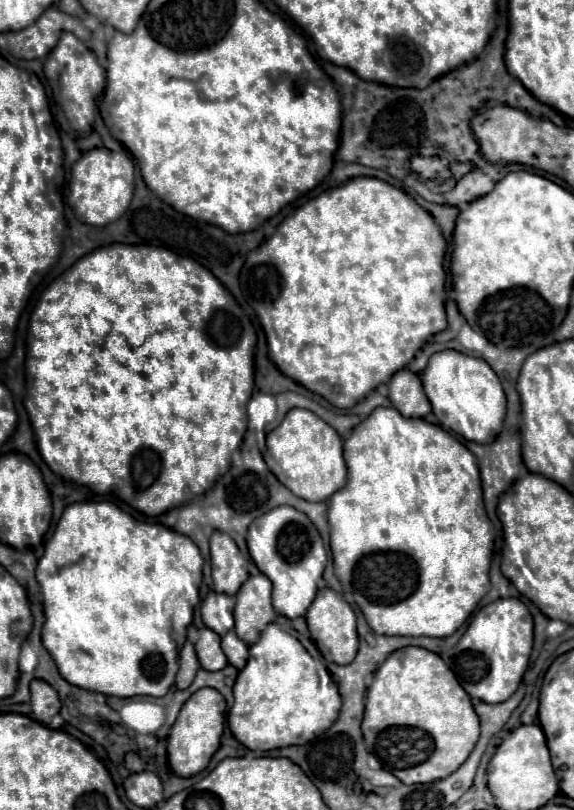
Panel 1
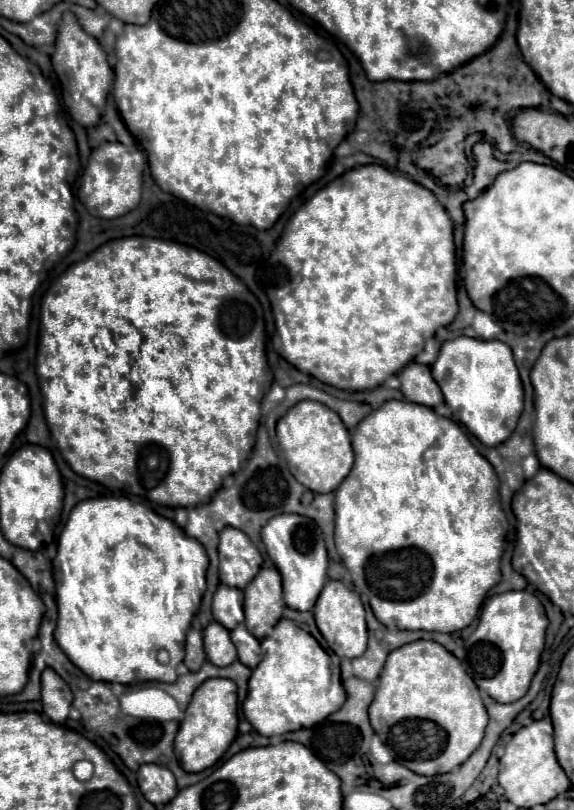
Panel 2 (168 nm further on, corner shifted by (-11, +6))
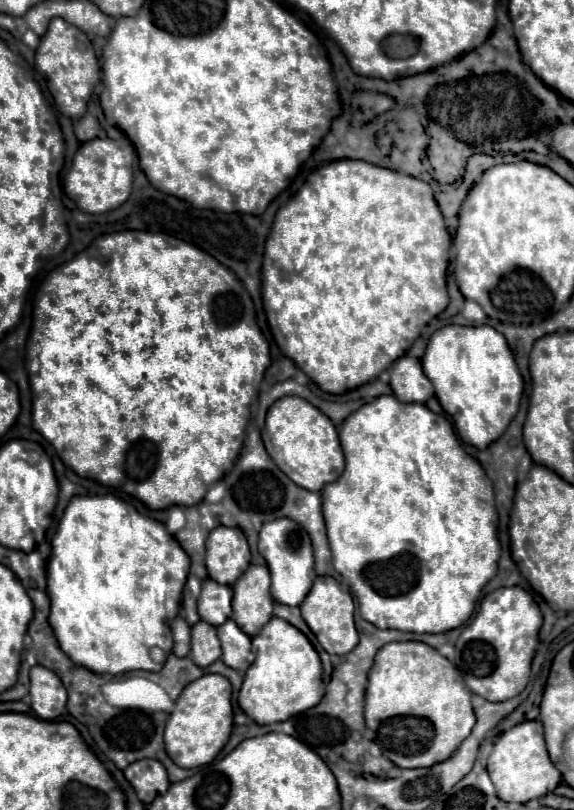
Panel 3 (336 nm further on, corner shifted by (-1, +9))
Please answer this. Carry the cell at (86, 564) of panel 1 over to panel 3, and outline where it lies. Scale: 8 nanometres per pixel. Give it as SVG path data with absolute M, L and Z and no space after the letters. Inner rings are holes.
M112 494L74 496L52 538L52 556L48 562L48 596L52 608L48 624L62 652L90 672L114 676L132 670L160 672L174 646L170 622L178 616L188 574L190 558L162 522L140 514L130 502Z

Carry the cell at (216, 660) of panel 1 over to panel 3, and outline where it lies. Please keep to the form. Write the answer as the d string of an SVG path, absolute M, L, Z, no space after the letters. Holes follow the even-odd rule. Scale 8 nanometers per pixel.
M204 620L196 622L192 626L192 660L200 668L210 666L222 656L220 640L216 636L216 628L212 624L206 624Z

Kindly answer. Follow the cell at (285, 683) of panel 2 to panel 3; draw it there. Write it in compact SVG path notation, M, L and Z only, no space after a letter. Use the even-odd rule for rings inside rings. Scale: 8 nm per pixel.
M272 618L258 636L252 638L256 660L244 674L238 694L240 708L260 726L284 722L302 714L322 700L322 664L310 640L282 618Z

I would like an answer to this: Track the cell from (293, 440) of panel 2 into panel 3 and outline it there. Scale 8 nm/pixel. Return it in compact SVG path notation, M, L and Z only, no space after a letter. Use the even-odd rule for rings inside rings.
M284 396L276 400L268 410L262 439L278 468L306 490L322 490L324 484L338 480L344 472L344 454L332 420L304 398Z

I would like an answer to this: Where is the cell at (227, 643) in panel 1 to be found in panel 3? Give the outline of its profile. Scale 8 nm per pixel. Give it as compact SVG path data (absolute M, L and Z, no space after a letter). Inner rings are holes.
M226 620L226 624L218 626L218 638L222 644L222 662L238 672L246 672L246 668L254 662L250 636L246 636L234 620Z

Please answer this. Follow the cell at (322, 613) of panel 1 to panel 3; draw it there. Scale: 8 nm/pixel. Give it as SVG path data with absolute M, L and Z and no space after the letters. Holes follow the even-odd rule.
M318 576L306 600L302 602L300 610L302 610L302 618L306 620L306 624L316 634L318 642L328 654L344 656L358 644L358 632L354 626L354 600L350 592L344 592L334 578Z

